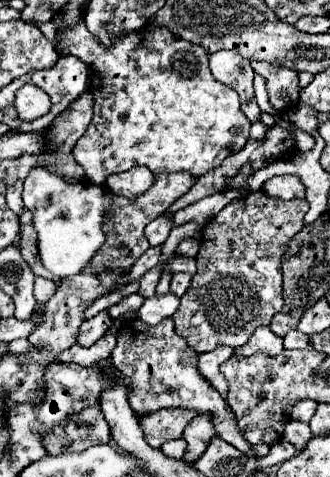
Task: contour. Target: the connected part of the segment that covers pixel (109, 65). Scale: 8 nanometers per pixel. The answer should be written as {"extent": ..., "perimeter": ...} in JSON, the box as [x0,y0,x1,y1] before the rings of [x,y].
{"extent":[56,24,250,184],"perimeter":[[[84,24],[72,30],[56,30],[56,42],[58,54],[72,54],[84,60],[92,74],[88,92],[94,96],[94,118],[72,150],[92,184],[104,184],[110,174],[130,170],[132,166],[148,166],[154,174],[190,172],[194,178],[200,178],[218,168],[224,158],[244,148],[250,122],[240,110],[238,94],[230,86],[214,80],[208,68],[208,54],[202,46],[182,38],[176,40],[166,26],[152,24],[144,26],[144,30],[124,34],[124,38],[116,38],[110,48],[96,42],[96,36]]]}

